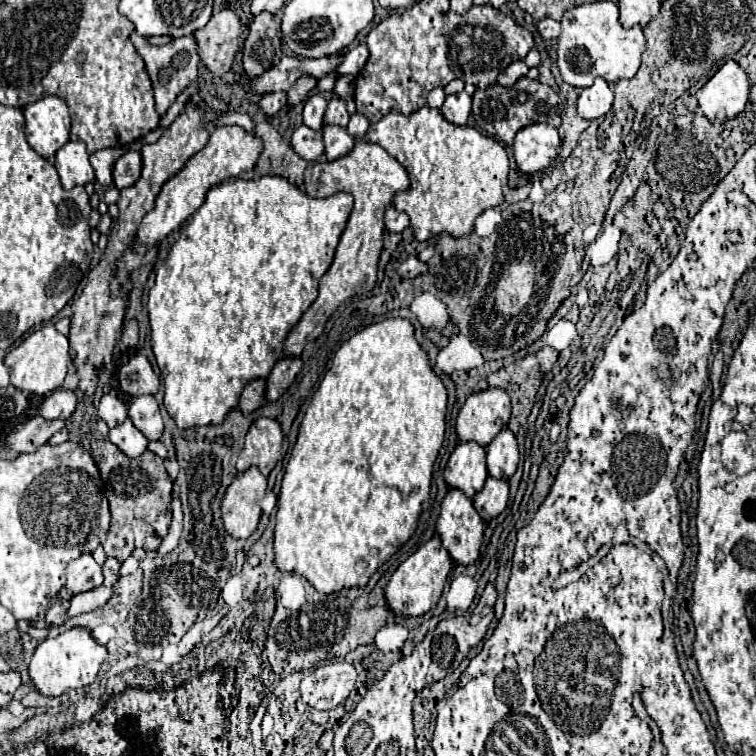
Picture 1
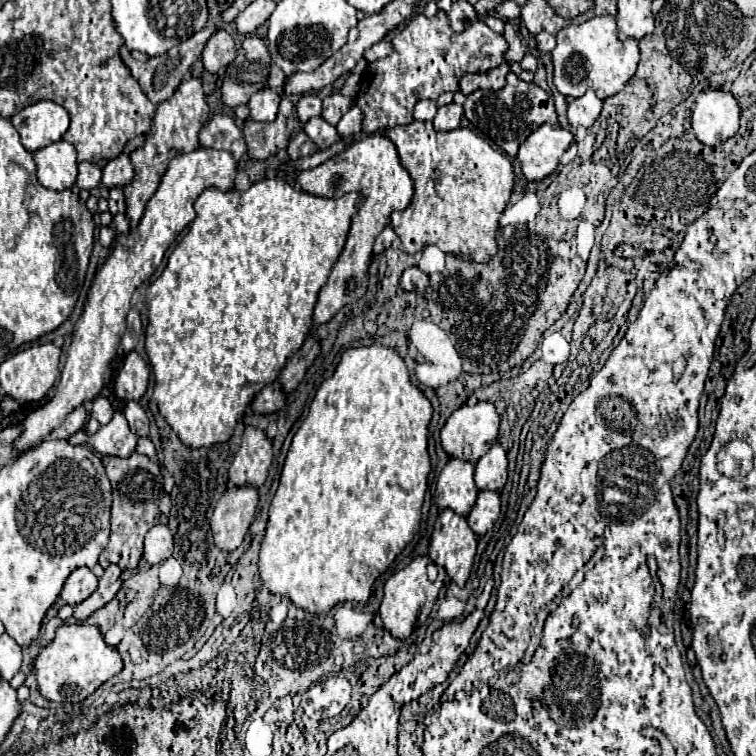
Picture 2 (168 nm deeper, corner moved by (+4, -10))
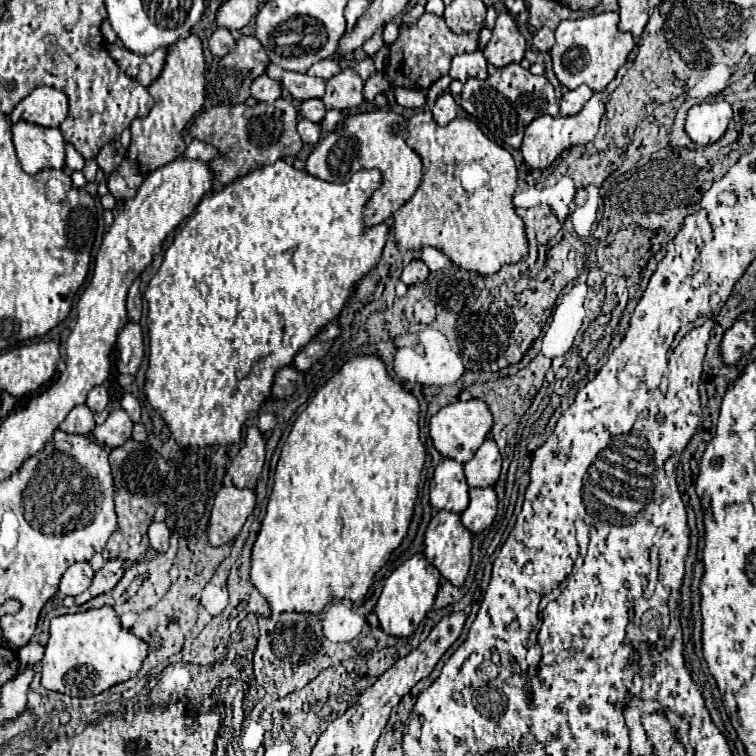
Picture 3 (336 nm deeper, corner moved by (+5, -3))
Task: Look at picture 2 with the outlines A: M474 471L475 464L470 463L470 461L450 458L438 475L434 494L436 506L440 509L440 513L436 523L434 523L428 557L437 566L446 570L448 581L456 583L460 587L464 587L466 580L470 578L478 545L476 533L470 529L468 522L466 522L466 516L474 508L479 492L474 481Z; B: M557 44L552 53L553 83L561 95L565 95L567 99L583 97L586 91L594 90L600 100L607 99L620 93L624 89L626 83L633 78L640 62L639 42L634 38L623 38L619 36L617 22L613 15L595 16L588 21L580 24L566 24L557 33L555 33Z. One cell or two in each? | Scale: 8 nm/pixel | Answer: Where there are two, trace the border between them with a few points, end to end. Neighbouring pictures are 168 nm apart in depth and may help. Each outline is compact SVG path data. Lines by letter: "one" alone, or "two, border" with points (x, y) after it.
A: two, border (440, 510), (446, 507), (451, 508), (465, 518)
B: one

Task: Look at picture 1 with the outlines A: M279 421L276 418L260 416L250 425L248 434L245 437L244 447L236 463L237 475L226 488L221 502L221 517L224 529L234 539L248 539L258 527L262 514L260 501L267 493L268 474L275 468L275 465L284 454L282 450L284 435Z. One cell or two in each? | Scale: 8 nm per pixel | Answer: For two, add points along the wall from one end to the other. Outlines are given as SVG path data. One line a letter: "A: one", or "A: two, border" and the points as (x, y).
A: two, border (237, 474), (254, 465), (266, 478)

